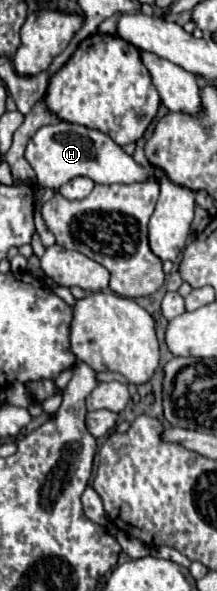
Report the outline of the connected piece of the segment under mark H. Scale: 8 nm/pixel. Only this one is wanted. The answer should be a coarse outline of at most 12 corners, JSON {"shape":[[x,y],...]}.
{"shape":[[70,122],[42,126],[24,156],[38,184],[152,178],[108,134]]}

